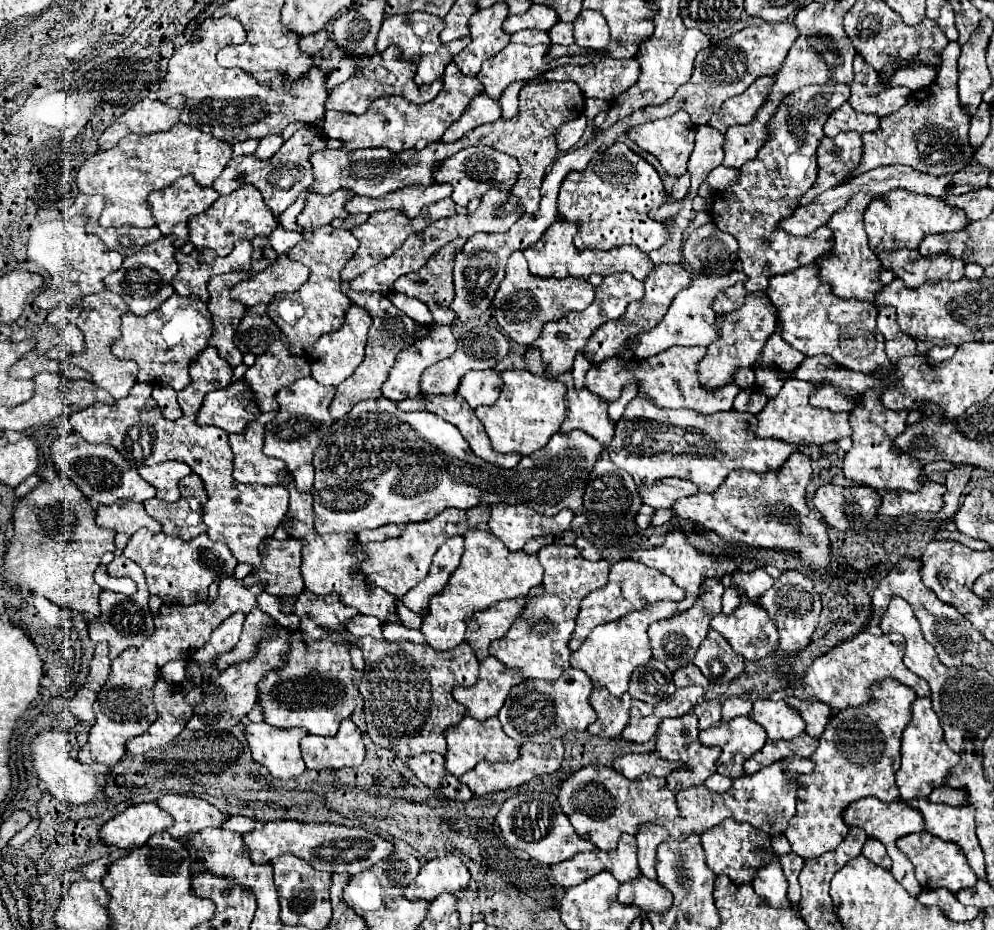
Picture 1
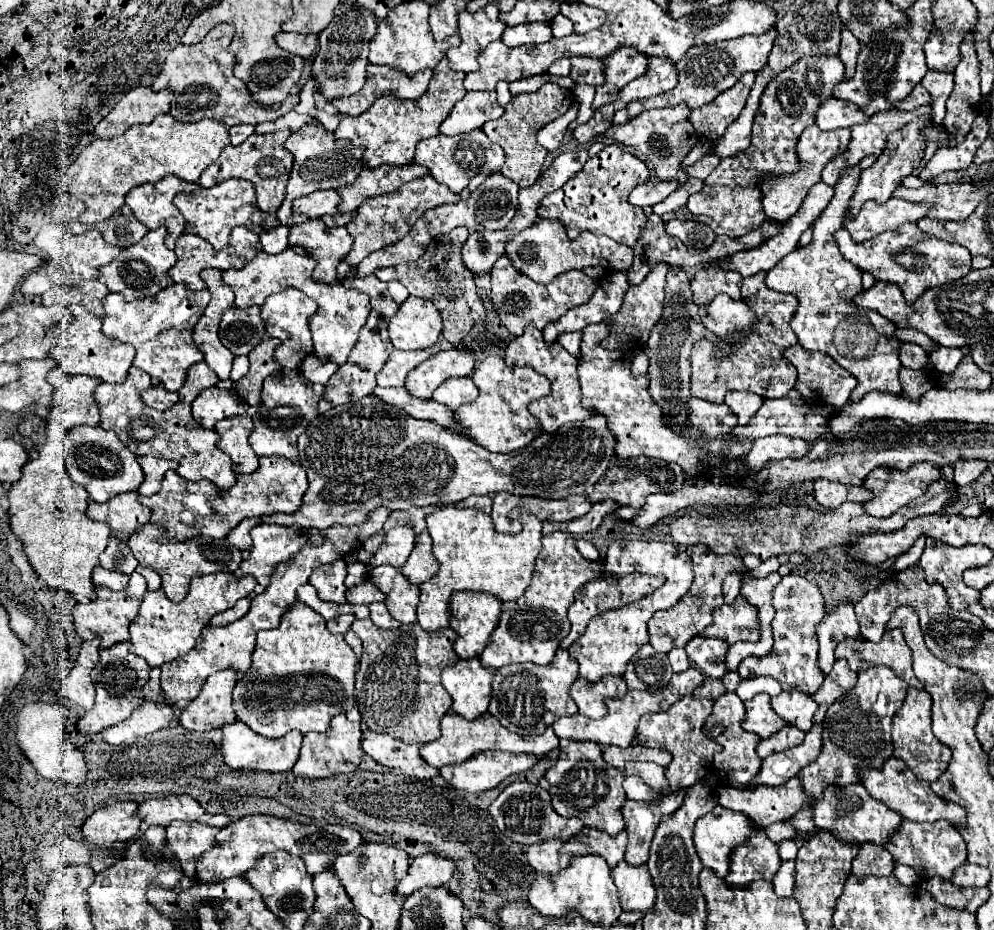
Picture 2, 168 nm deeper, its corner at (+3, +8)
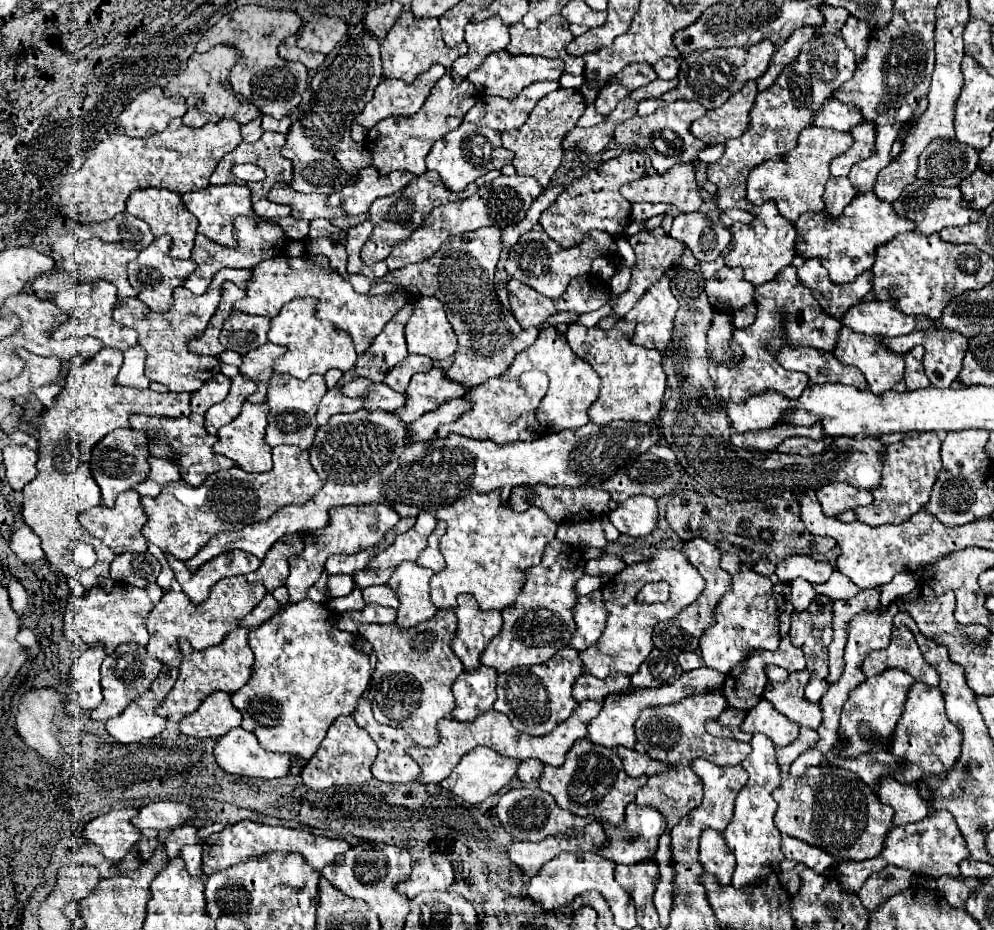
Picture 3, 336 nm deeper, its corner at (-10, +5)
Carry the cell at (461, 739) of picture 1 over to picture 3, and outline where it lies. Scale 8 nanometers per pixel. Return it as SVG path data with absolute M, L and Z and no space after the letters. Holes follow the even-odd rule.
M596 701L578 703L576 711L564 723L560 723L554 731L550 731L548 735L542 735L542 737L532 737L532 735L520 733L518 729L512 727L512 723L502 713L496 713L494 709L486 711L480 717L476 717L472 723L460 723L460 721L454 721L450 717L444 717L444 719L438 721L440 741L430 749L414 745L412 749L408 749L408 753L412 753L412 759L422 769L422 773L418 777L418 783L422 783L422 785L430 785L430 783L436 785L436 783L444 781L444 777L456 767L456 763L470 749L474 749L478 745L490 747L490 749L494 749L496 753L500 753L504 757L514 757L514 759L530 759L532 757L532 759L542 759L542 763L546 763L546 765L562 765L564 755L568 753L568 749L578 739L586 739L586 727L600 713L600 707L602 707L602 701L600 703L596 703Z

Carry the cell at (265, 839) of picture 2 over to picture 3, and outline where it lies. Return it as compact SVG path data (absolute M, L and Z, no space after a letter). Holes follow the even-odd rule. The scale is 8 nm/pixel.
M240 821L234 825L224 827L224 831L210 835L202 843L202 873L212 875L214 871L224 871L226 867L232 867L236 863L244 863L248 859L272 853L272 851L284 851L284 853L300 853L304 859L316 869L322 871L324 865L330 865L338 855L346 853L350 845L340 839L328 839L328 837L318 837L308 833L306 829L288 829L288 827L270 827L254 821Z

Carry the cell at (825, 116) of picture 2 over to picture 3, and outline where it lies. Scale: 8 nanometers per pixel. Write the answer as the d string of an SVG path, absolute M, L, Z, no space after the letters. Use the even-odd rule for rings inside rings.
M826 99L824 107L820 107L820 111L816 111L812 125L834 129L834 131L850 131L854 125L858 125L862 121L864 119L854 105L840 103L838 99Z

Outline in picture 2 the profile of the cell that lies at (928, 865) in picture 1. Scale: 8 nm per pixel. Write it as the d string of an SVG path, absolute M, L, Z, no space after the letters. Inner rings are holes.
M903 820L903 824L885 844L885 848L893 854L897 862L911 866L921 880L929 880L931 876L941 876L943 880L951 880L953 872L967 862L963 838L959 836L959 830L947 820L939 820L933 824Z

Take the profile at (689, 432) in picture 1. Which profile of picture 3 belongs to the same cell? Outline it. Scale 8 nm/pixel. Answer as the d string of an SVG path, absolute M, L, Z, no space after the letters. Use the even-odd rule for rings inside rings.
M616 321L612 329L604 331L600 327L584 327L578 323L568 325L566 339L572 351L584 359L602 379L600 395L588 409L588 417L596 425L606 425L610 421L642 421L656 423L660 417L662 387L666 387L666 375L662 369L662 353L650 351L640 345L634 345L632 339L634 323Z

